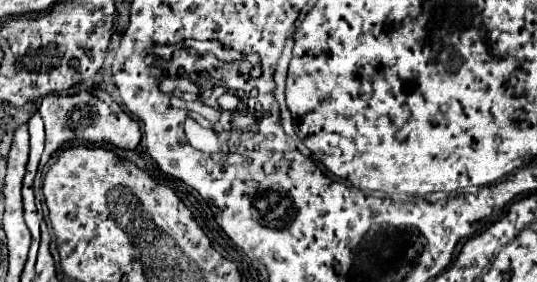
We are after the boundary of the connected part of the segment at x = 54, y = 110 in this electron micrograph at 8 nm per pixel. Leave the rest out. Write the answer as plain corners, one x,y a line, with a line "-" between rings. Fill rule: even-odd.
83,91
71,97
57,97
47,95
41,101
39,115
45,121
45,151
41,157
41,165
45,165
55,151
63,147
63,143
85,143
95,147
109,147
109,149
135,149
141,141
141,127
135,119
131,119
115,99
111,99
103,91

